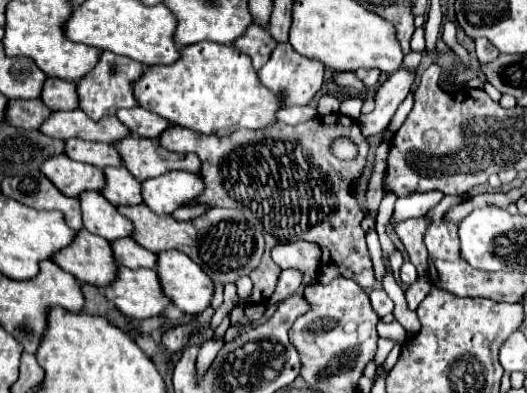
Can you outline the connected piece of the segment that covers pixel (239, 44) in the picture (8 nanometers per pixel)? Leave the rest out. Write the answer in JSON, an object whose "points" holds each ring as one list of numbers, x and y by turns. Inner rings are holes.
{"points":[[253,23,249,25,249,31,245,31,245,35,241,35,241,39,233,41,233,45,241,53,251,57,255,71,259,71,267,63,267,59,271,57,271,51,275,49,275,41,271,39,271,35]]}

